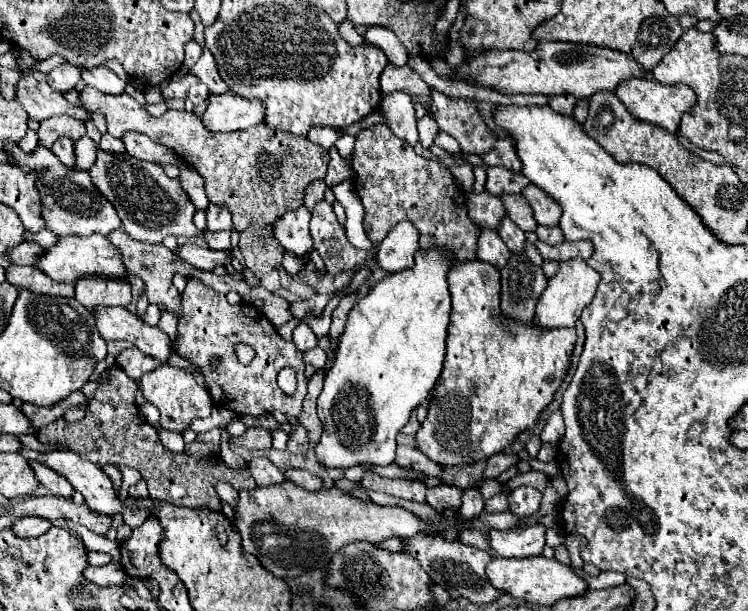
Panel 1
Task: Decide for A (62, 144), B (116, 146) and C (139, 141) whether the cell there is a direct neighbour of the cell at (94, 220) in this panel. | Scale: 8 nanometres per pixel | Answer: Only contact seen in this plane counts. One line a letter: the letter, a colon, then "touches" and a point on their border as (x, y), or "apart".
A: touches (58, 158)
B: apart
C: apart

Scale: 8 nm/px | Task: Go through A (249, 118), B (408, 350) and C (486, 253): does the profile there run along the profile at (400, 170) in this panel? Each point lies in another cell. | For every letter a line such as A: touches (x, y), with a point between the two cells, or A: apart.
A: apart
B: touches (441, 244)
C: touches (476, 243)

